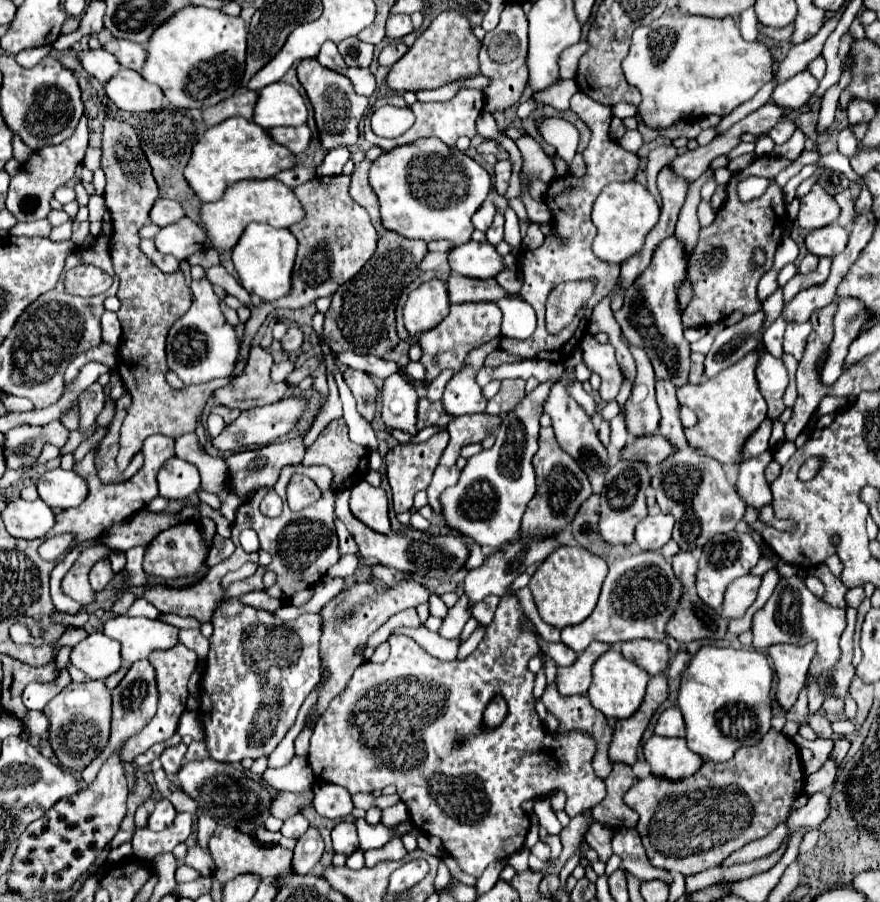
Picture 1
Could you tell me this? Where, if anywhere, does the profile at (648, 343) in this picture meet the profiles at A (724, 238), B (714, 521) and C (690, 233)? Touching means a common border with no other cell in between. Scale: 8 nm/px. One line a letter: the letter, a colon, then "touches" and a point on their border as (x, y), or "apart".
A: touches (686, 266)
B: touches (667, 380)
C: touches (682, 243)

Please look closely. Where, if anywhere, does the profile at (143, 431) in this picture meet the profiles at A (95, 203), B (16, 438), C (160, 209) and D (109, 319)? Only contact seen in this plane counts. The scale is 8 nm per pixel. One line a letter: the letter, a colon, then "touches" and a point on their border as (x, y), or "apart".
A: touches (104, 203)
B: apart
C: touches (152, 208)
D: touches (120, 329)

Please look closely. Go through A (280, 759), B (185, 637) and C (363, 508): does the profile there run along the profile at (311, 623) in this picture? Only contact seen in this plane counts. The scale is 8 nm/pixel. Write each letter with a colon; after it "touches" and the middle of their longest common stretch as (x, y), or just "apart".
A: touches (293, 723)
B: touches (208, 651)
C: apart

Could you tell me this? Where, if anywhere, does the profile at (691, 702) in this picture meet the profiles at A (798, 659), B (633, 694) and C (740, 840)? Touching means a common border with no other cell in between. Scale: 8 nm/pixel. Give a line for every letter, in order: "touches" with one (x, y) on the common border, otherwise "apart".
A: touches (770, 663)
B: apart
C: touches (737, 749)

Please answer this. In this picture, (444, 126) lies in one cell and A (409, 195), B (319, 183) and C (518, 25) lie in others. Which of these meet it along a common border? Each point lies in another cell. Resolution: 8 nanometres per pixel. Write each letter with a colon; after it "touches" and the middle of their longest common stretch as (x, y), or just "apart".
A: touches (421, 138)
B: apart
C: touches (483, 100)

